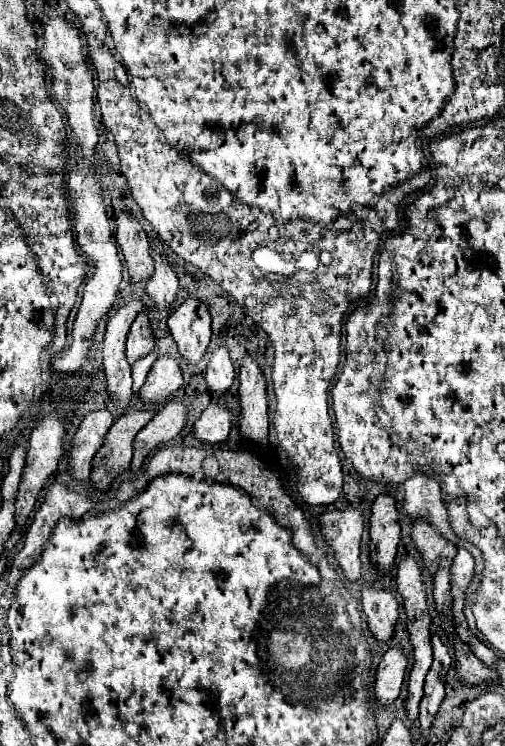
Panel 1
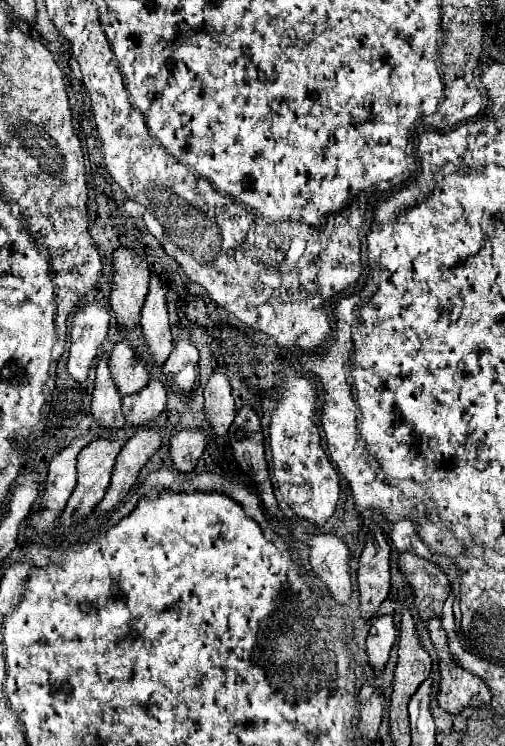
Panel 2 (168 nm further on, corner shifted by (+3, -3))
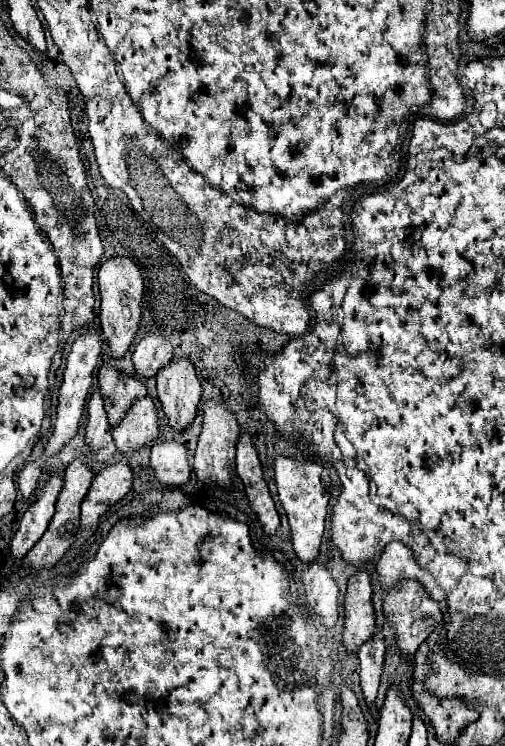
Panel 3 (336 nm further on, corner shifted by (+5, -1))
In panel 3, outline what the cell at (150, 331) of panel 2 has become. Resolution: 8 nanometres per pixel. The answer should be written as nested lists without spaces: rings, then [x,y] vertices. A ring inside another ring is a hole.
[[[149,332],[135,346],[131,360],[139,376],[153,378],[161,370],[161,366],[167,366],[171,362],[171,356],[173,356],[173,348],[169,340],[165,340],[161,332]]]

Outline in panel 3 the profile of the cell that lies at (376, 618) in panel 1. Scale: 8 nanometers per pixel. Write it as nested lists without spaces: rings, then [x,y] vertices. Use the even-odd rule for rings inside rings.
[[[375,636],[373,640],[365,642],[359,650],[359,678],[361,678],[361,690],[367,702],[367,708],[371,712],[371,716],[377,720],[379,712],[375,708],[375,698],[377,698],[377,690],[379,690],[379,676],[383,670],[383,654],[385,654],[385,644],[381,636]]]

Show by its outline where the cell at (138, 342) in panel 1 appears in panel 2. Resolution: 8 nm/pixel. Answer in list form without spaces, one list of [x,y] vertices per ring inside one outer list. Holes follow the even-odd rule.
[[[119,342],[111,350],[111,376],[115,378],[121,396],[135,394],[149,382],[145,360],[139,358],[127,342]]]

